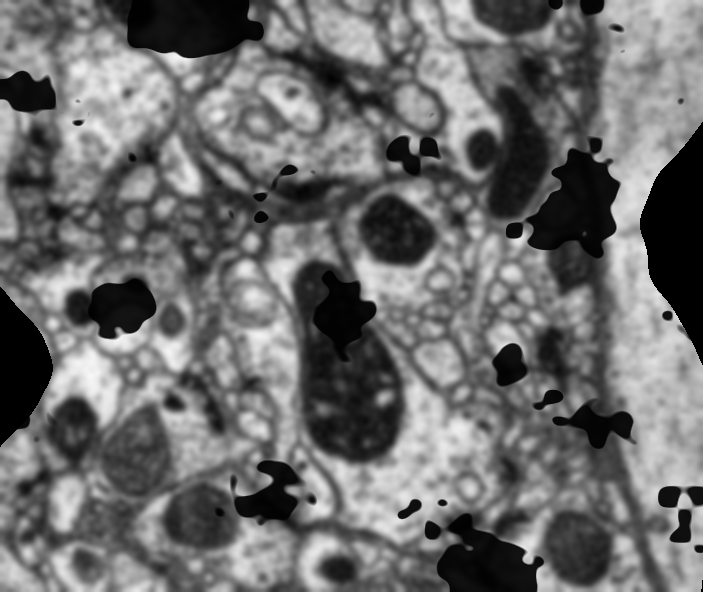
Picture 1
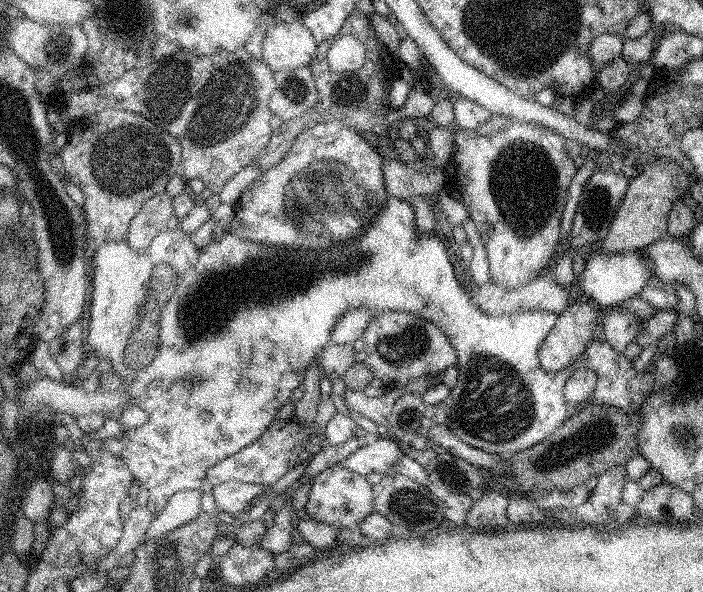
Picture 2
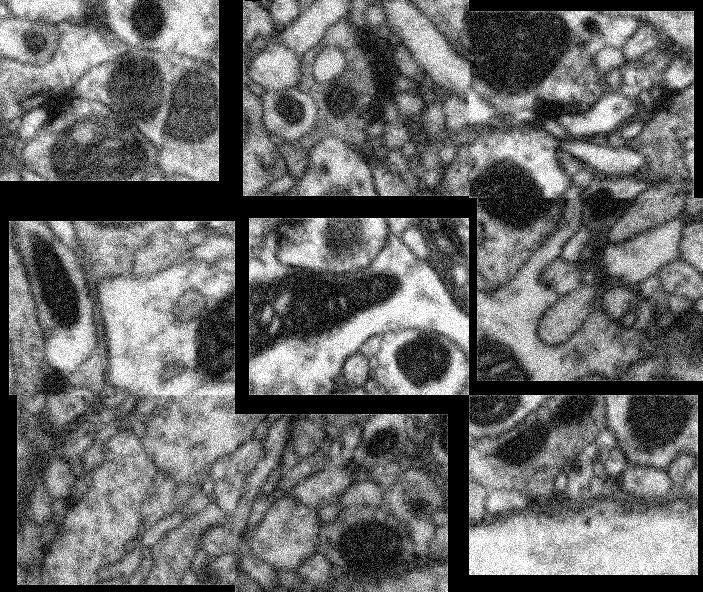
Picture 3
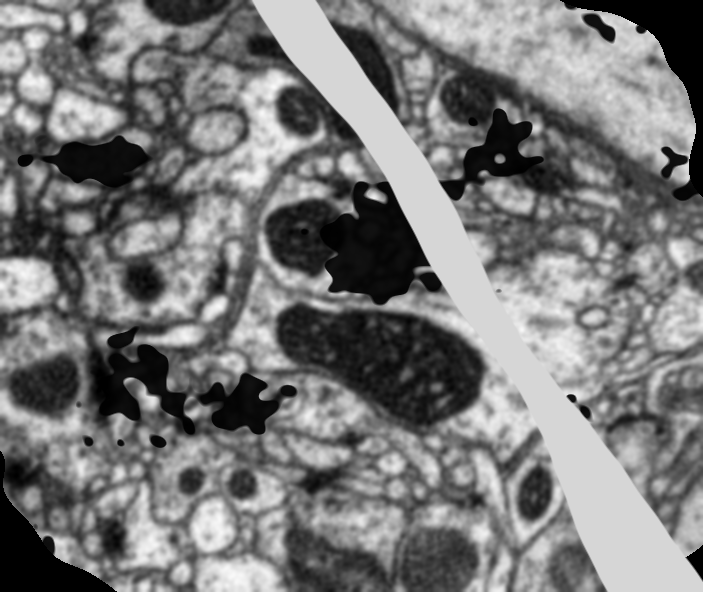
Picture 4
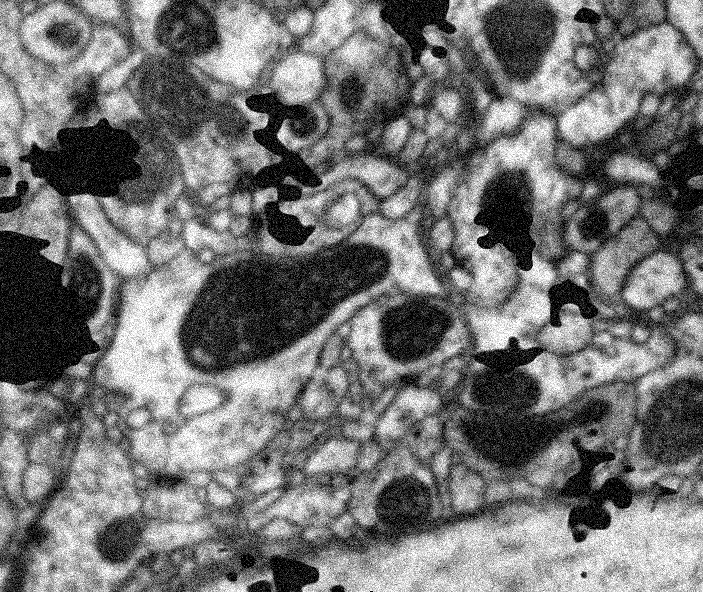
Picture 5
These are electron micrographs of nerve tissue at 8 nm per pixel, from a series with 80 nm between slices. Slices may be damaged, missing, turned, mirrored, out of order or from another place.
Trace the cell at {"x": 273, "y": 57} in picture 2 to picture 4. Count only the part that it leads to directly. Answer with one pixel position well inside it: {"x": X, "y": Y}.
{"x": 212, "y": 524}

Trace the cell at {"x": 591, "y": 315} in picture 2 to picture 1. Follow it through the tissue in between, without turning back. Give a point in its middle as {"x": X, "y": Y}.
{"x": 420, "y": 106}

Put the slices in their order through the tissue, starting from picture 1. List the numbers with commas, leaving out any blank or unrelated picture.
1, 4, 5, 3, 2

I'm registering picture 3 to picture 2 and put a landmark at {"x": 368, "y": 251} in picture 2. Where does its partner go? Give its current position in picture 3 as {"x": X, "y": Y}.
{"x": 381, "y": 283}

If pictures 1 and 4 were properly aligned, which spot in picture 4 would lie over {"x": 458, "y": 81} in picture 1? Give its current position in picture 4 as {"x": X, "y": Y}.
{"x": 230, "y": 77}

